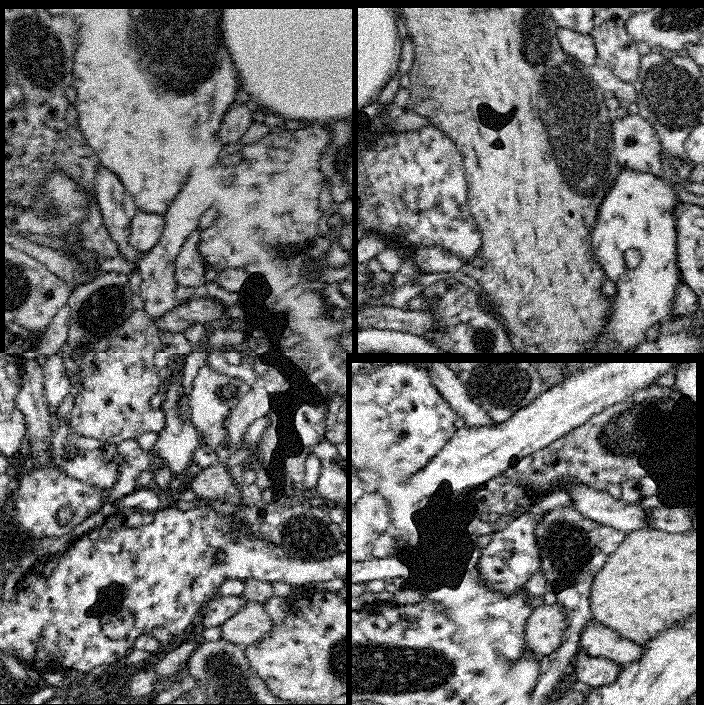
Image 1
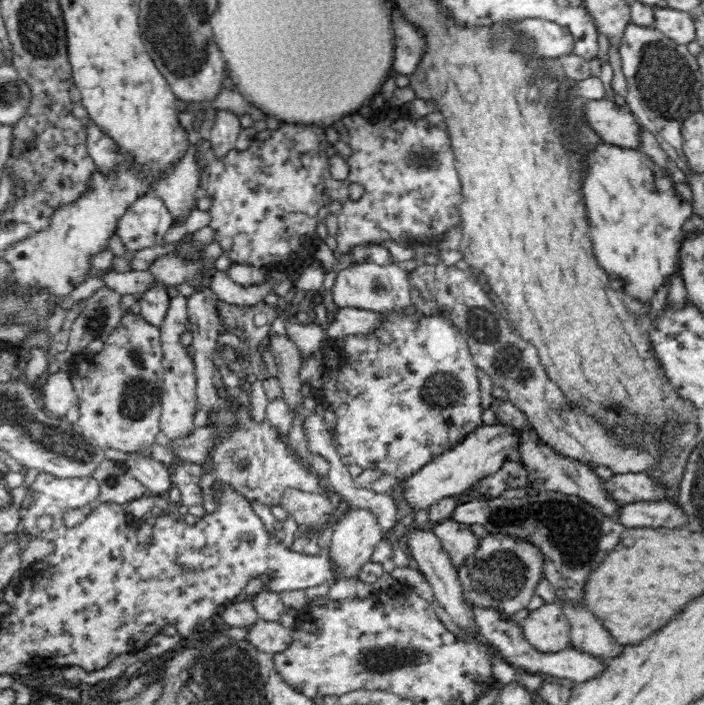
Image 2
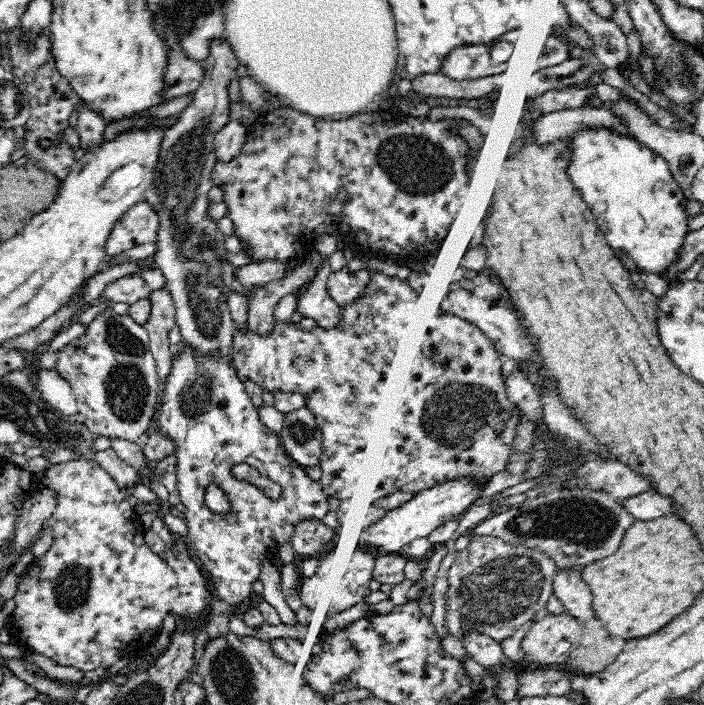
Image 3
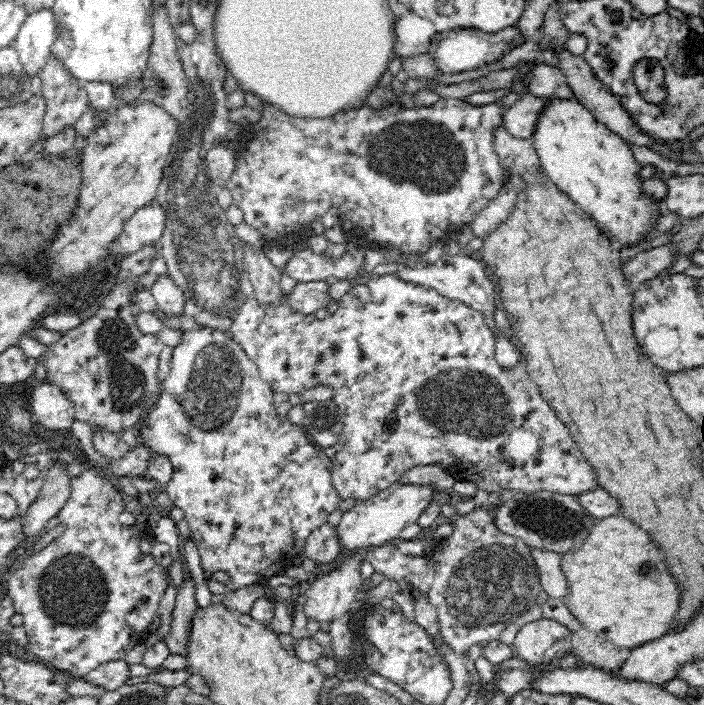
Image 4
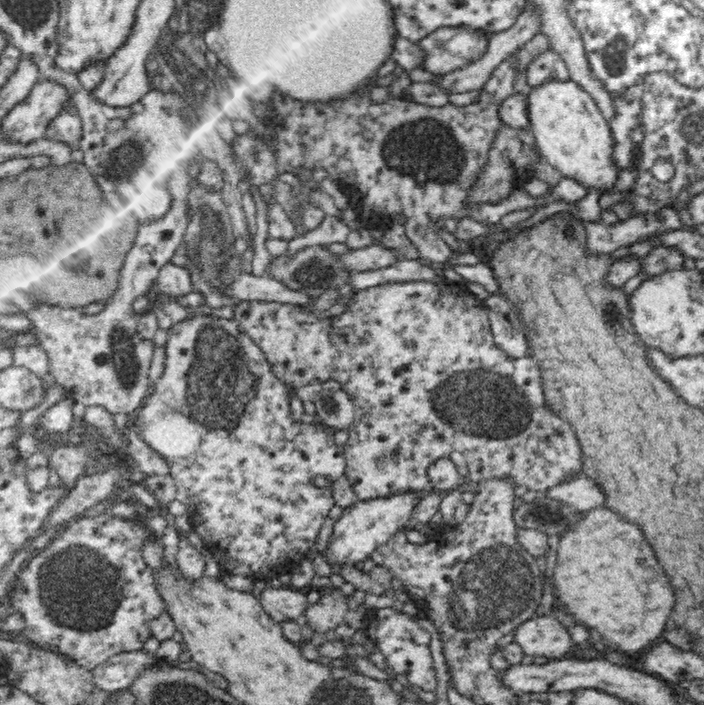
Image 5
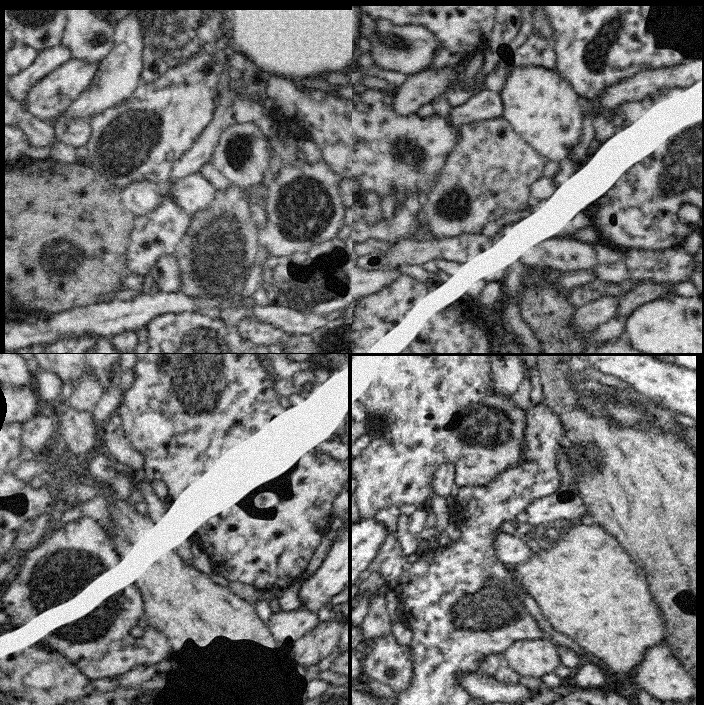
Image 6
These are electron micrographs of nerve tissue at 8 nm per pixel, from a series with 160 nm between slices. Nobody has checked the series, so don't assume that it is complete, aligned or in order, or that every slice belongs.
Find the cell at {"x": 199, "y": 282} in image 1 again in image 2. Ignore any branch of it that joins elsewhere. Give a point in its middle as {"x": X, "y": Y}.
{"x": 170, "y": 270}

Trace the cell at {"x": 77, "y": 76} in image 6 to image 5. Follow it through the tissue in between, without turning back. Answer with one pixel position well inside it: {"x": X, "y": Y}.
{"x": 29, "y": 121}

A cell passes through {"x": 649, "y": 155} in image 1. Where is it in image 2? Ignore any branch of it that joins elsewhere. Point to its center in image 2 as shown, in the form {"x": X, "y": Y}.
{"x": 611, "y": 123}

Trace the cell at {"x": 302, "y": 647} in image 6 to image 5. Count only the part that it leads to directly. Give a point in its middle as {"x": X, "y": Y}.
{"x": 323, "y": 617}

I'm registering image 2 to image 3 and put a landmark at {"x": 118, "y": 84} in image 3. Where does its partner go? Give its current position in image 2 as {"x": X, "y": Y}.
{"x": 120, "y": 79}

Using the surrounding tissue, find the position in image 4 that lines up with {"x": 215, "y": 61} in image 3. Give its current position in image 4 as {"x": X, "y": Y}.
{"x": 203, "y": 71}

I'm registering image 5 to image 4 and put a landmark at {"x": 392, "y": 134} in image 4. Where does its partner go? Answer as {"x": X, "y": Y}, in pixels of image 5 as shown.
{"x": 397, "y": 130}

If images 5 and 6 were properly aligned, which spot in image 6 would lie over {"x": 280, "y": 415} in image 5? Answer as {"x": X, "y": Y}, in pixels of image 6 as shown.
{"x": 259, "y": 405}

